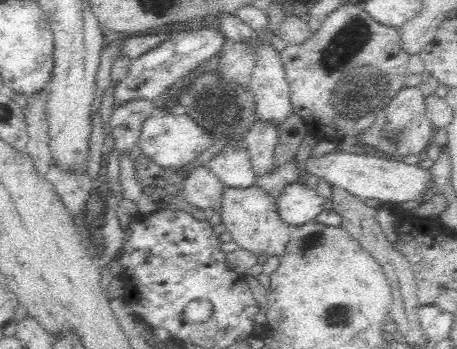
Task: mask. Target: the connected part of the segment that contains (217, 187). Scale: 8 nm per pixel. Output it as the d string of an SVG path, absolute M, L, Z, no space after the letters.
M207 167L193 168L181 188L185 200L195 209L203 212L206 220L213 212L222 211L225 187Z

